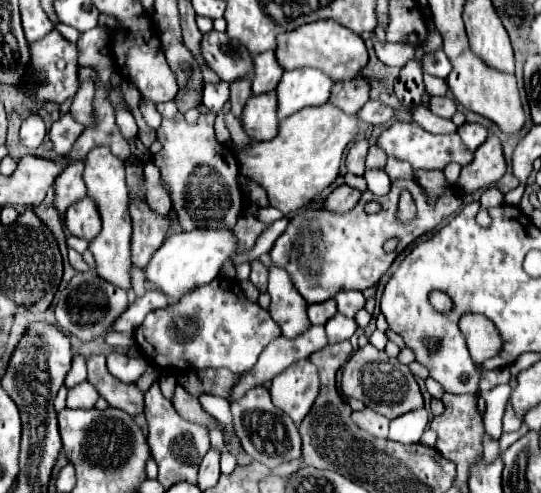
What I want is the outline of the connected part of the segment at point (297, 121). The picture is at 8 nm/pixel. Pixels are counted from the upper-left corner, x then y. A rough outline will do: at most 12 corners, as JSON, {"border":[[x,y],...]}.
{"border":[[330,103],[238,149],[284,215],[338,177],[358,117]]}

